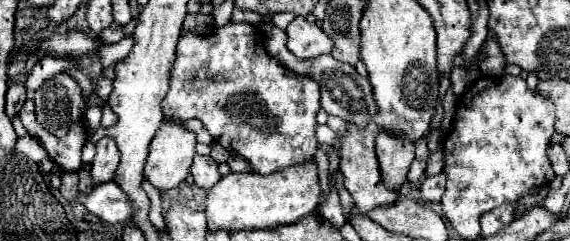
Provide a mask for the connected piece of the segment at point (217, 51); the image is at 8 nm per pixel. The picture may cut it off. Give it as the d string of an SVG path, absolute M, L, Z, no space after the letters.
M226 24L210 34L182 32L176 46L176 62L170 70L170 90L162 102L168 122L198 118L214 140L228 152L244 156L258 174L272 174L296 164L310 162L318 150L316 114L320 110L320 88L308 78L282 68L266 56L262 42L256 44L252 24Z

